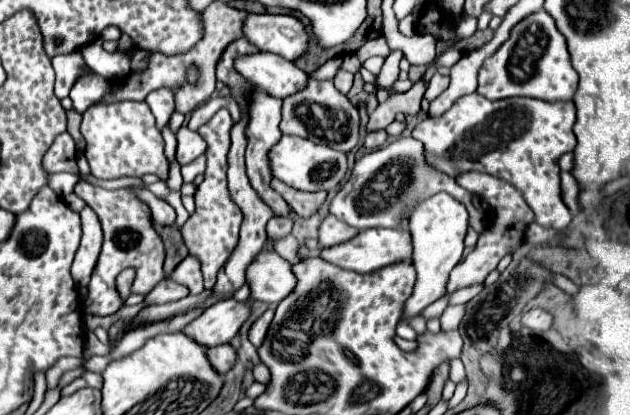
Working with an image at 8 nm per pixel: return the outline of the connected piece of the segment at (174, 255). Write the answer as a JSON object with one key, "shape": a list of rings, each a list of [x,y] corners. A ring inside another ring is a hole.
{"shape":[[[153,221],[153,227],[157,229],[157,233],[161,235],[161,239],[165,243],[165,253],[167,253],[167,257],[165,257],[165,273],[169,275],[175,269],[175,265],[179,261],[183,261],[189,253],[187,253],[187,247],[183,245],[183,237],[181,237],[181,231],[179,231],[177,225],[163,227],[163,225]]]}

